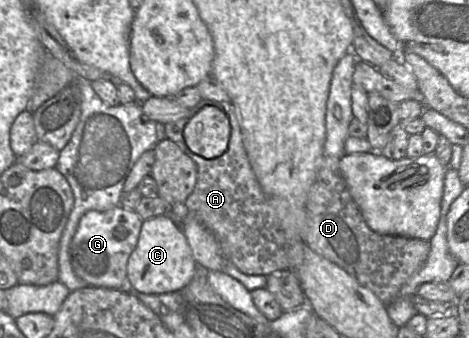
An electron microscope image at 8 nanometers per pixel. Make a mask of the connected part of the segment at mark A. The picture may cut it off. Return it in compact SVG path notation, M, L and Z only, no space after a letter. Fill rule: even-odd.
M202 99L190 112L186 118L179 119L174 122L164 124L167 139L173 141L178 147L188 155L197 166L197 182L193 192L184 202L188 209L189 215L196 217L204 227L206 227L217 239L224 257L232 262L235 267L247 275L265 275L268 276L275 271L289 269L287 257L287 243L284 233L280 226L280 220L273 206L272 197L266 195L253 172L249 162L247 152L245 150L240 126L236 117L235 109L224 110L229 118L230 123L230 139L226 151L219 157L205 159L187 147L183 130L189 117L196 113L208 103L220 103Z

